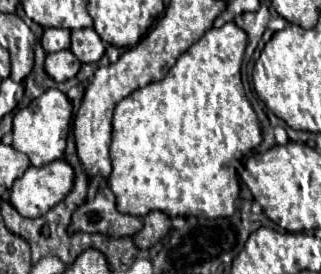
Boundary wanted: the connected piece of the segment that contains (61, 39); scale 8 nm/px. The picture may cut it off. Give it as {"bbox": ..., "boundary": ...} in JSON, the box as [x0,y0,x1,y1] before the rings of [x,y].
{"bbox":[41,28,71,54],"boundary":[[[47,28],[41,38],[41,46],[49,54],[59,52],[59,50],[67,50],[69,48],[69,34],[71,34],[71,30],[67,30],[67,28]]]}

